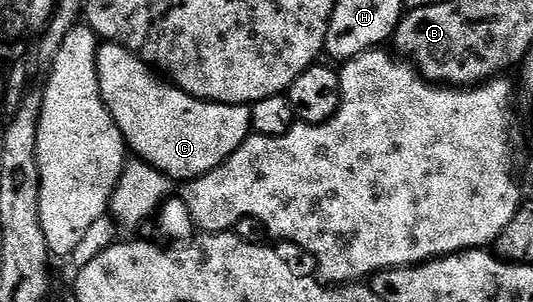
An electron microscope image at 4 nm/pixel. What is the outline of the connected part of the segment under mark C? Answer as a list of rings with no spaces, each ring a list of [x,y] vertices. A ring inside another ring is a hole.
[[[109,42],[99,43],[96,70],[100,78],[100,94],[104,98],[104,106],[112,114],[116,126],[120,126],[120,134],[126,139],[127,149],[133,155],[135,152],[138,155],[135,157],[141,163],[152,166],[171,182],[189,182],[198,176],[207,176],[251,135],[250,109],[247,105],[211,104],[208,100],[197,100],[187,92],[175,88],[124,46]]]

